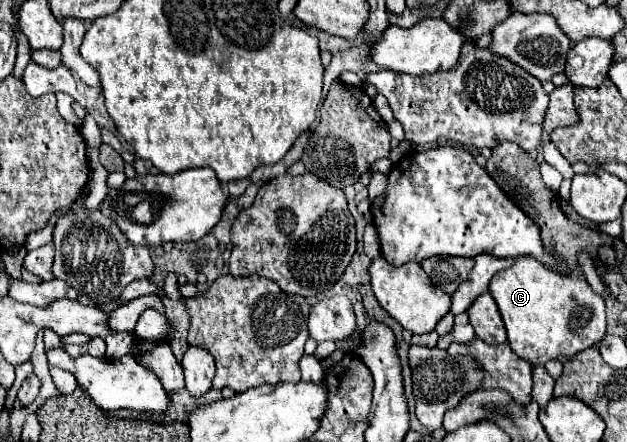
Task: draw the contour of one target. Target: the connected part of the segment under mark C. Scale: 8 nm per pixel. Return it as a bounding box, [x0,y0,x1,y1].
[489,257,605,365]

